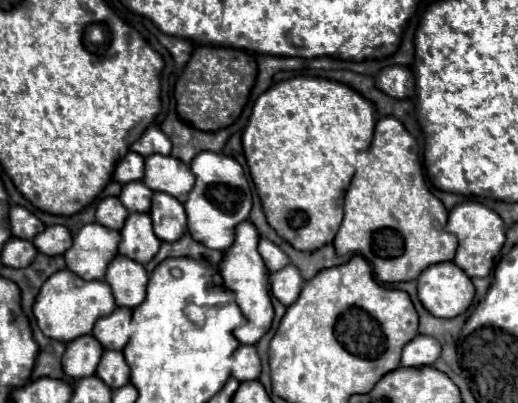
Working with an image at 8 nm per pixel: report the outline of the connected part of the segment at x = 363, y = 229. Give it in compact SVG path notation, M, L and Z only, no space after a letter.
M380 118L370 148L358 152L354 160L344 220L334 238L336 252L364 256L382 282L416 280L426 266L454 258L458 240L446 232L446 218L448 210L424 182L416 140L396 118Z

